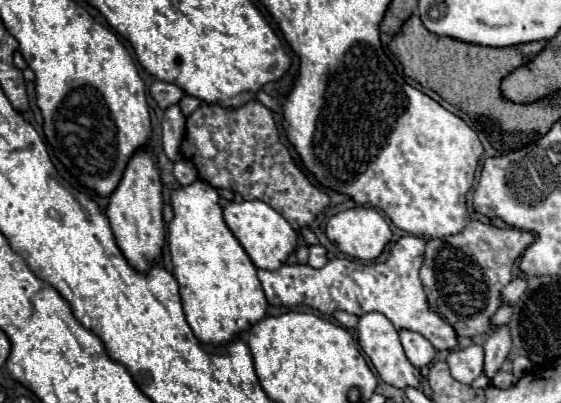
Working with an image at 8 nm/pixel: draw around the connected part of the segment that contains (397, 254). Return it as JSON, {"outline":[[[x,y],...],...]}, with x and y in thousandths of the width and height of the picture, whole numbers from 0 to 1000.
{"outline":[[[724,583],[713,588],[692,643],[684,653],[638,653],[627,643],[588,643],[574,667],[556,667],[538,653],[506,653],[492,672],[460,667],[460,692],[471,712],[474,742],[481,757],[528,762],[545,757],[578,782],[592,782],[595,772],[617,772],[627,782],[652,782],[660,772],[674,772],[688,782],[699,806],[713,816],[727,816],[756,831],[777,866],[806,871],[816,861],[813,826],[784,782],[763,772],[763,747],[745,687],[745,672],[756,648],[756,608],[752,588]]]}

